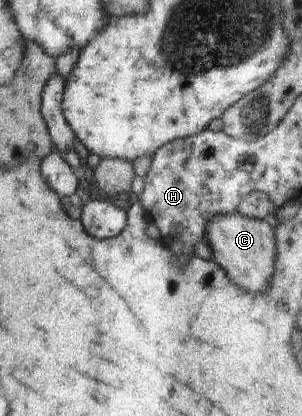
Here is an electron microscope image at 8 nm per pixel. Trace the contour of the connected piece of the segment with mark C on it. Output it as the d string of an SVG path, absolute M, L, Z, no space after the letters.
M236 210L214 215L207 222L204 239L212 249L213 259L224 269L234 284L254 294L263 293L263 290L271 284L276 256L271 220L248 218Z

